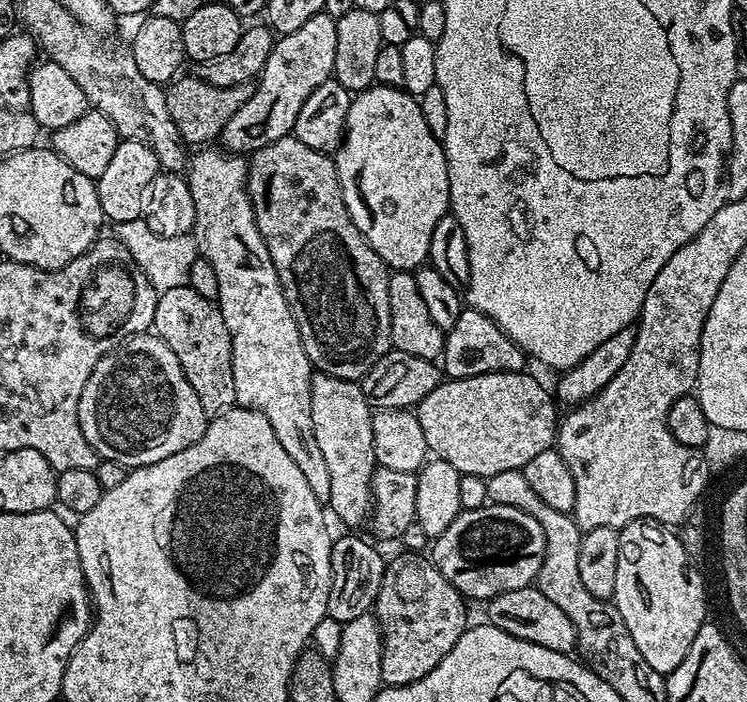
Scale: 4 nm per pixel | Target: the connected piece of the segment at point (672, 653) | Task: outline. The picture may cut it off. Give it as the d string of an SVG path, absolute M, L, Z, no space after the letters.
M635 520L619 529L619 534L618 570L614 577L612 600L618 614L622 614L622 622L626 622L626 630L630 630L630 638L634 638L634 646L638 646L647 664L662 674L673 672L682 658L686 658L686 650L690 650L698 630L706 622L704 578L692 563L692 557L686 554L679 535L671 527L651 520Z

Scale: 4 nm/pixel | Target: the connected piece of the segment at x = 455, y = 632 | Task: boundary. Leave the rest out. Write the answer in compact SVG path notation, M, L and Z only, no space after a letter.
M408 558L412 560L396 560L387 565L382 578L382 586L378 590L378 598L374 605L374 615L380 624L382 642L382 681L388 686L402 686L415 680L421 680L462 638L465 628L469 627L468 608L465 596L456 589L439 572L436 565L424 558Z

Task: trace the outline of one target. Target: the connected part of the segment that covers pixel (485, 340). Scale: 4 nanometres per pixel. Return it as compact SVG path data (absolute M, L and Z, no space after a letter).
M464 306L458 314L458 322L444 337L442 372L445 377L474 378L478 374L495 372L523 372L526 354L486 314Z

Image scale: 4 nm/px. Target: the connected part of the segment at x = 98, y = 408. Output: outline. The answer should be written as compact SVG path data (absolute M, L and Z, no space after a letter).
M151 331L140 332L107 352L98 366L94 366L90 378L86 378L86 390L82 390L82 398L78 398L78 422L86 442L94 446L101 460L120 463L127 470L162 462L162 458L170 458L170 454L178 454L178 450L194 446L194 442L206 434L209 419L206 410L202 410L202 402L198 402L198 394L194 394L194 386L190 386L186 374L182 374L182 362L178 362L174 350Z

